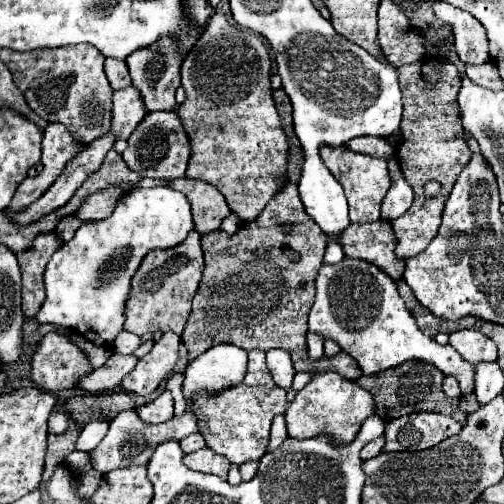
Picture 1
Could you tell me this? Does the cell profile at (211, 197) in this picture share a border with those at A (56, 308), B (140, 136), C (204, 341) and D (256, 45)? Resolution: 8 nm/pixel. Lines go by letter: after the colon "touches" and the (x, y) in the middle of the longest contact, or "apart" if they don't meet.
A: touches (176, 191)
B: touches (163, 178)
C: touches (210, 231)
D: touches (216, 189)

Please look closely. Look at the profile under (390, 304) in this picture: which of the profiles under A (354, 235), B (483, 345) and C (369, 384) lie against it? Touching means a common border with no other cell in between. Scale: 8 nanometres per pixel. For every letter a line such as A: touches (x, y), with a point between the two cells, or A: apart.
A: touches (374, 265)
B: touches (460, 354)
C: touches (404, 362)

